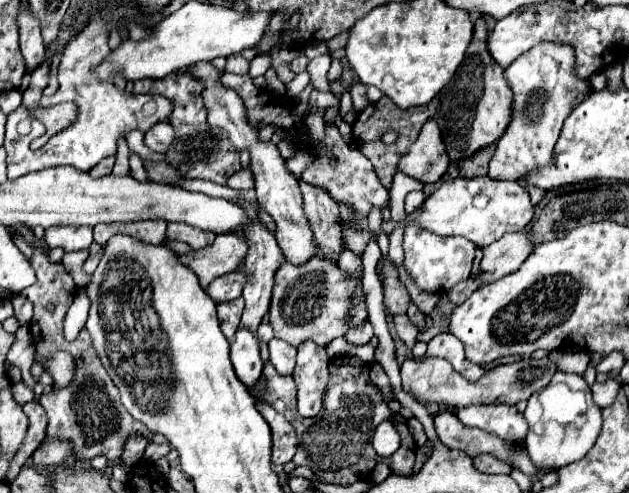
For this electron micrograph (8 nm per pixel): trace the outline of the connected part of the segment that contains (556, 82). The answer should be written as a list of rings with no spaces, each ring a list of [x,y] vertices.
[[[540,42],[526,54],[518,56],[506,70],[514,102],[512,120],[504,130],[502,138],[496,142],[496,152],[490,160],[490,178],[518,180],[524,174],[536,172],[552,162],[554,146],[560,136],[560,128],[568,114],[592,94],[588,80],[576,76],[576,56],[570,44]]]

